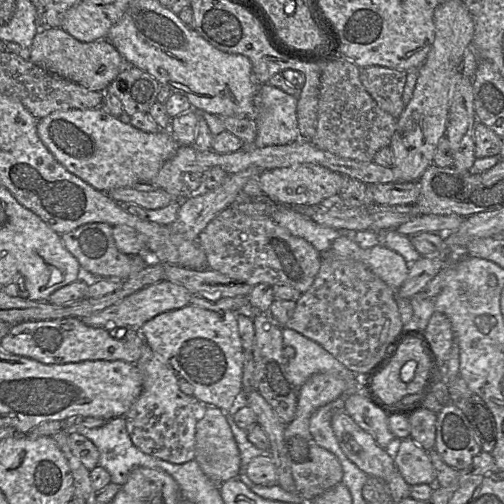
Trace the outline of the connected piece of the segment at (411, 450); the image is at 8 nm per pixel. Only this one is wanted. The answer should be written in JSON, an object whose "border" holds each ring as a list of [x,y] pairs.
{"border":[[[412,438],[399,440],[393,447],[392,458],[397,471],[409,485],[436,485],[435,470],[428,452]]]}

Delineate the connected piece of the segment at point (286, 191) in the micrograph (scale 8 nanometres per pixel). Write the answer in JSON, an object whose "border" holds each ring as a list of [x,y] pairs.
{"border":[[[305,163],[261,171],[258,180],[263,195],[271,201],[291,207],[302,207],[319,206],[326,198],[339,194],[344,175],[317,164]]]}

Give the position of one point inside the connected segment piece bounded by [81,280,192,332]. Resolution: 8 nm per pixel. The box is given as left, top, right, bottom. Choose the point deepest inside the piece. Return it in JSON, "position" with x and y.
{"position":[131,313]}

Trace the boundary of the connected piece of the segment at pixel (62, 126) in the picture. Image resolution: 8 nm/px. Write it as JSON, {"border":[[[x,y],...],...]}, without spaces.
{"border":[[[101,106],[93,109],[55,111],[38,120],[37,134],[69,172],[104,193],[115,188],[149,183],[164,162],[180,147],[172,136],[170,125],[159,132],[146,133],[121,122]]]}

